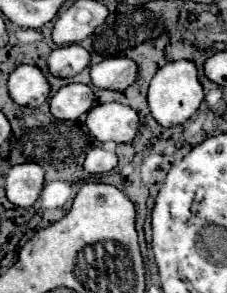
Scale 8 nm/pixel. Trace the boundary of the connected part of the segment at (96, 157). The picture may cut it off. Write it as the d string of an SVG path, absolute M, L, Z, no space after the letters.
M94 147L88 151L88 155L84 159L84 169L88 173L108 173L116 167L116 163L118 163L116 153L110 153L102 147Z

